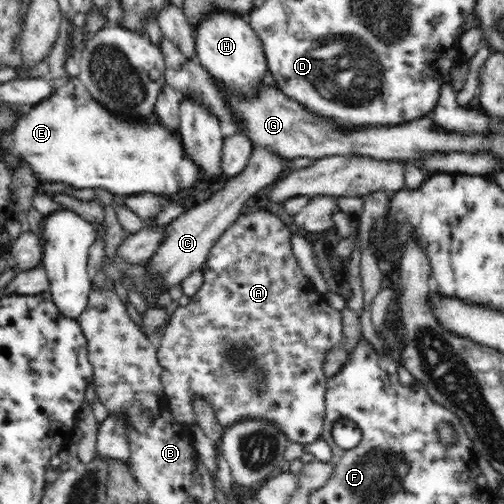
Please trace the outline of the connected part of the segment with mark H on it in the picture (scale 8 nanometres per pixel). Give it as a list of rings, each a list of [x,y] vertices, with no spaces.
[[[216,9],[206,13],[194,28],[196,42],[196,62],[199,62],[213,77],[214,80],[224,82],[229,94],[242,95],[242,97],[255,97],[259,86],[268,77],[267,58],[262,42],[255,30],[242,19],[242,15],[227,10]]]

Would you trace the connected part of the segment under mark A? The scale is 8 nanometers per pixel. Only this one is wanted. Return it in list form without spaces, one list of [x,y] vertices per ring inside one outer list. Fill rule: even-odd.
[[[253,208],[254,212],[241,213],[236,222],[233,222],[224,234],[214,243],[208,254],[206,262],[201,268],[203,283],[199,291],[191,296],[186,307],[178,306],[172,313],[170,323],[165,327],[164,335],[157,342],[157,357],[161,368],[161,380],[164,385],[164,393],[169,410],[174,420],[182,425],[191,426],[193,422],[192,402],[196,398],[202,398],[208,402],[215,413],[218,423],[222,427],[234,426],[240,420],[265,420],[272,422],[280,428],[280,432],[289,442],[299,442],[301,445],[312,444],[321,438],[326,415],[326,390],[327,377],[324,375],[324,358],[331,348],[334,348],[342,340],[342,315],[341,311],[332,308],[327,303],[324,295],[316,291],[308,277],[305,277],[300,269],[300,264],[292,253],[288,225],[276,214],[262,208]]]

